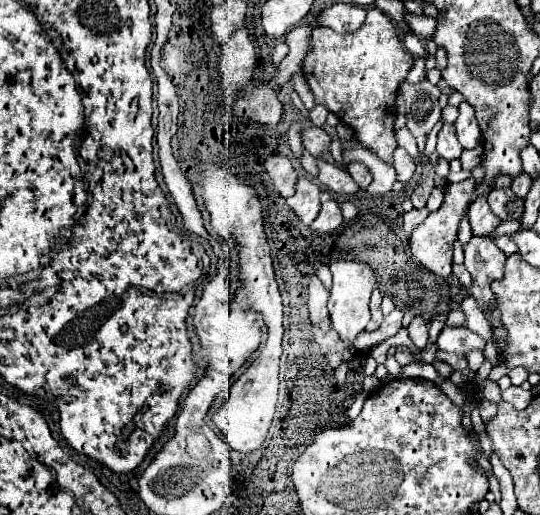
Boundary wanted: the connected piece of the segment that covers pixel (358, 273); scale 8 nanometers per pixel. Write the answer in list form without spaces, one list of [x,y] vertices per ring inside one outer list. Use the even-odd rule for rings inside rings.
[[[336,261],[330,263],[332,271],[332,291],[330,291],[330,301],[328,301],[328,311],[332,317],[332,327],[340,335],[344,343],[352,343],[358,333],[362,333],[370,321],[370,295],[376,287],[374,273],[370,265],[360,263],[360,261]]]

